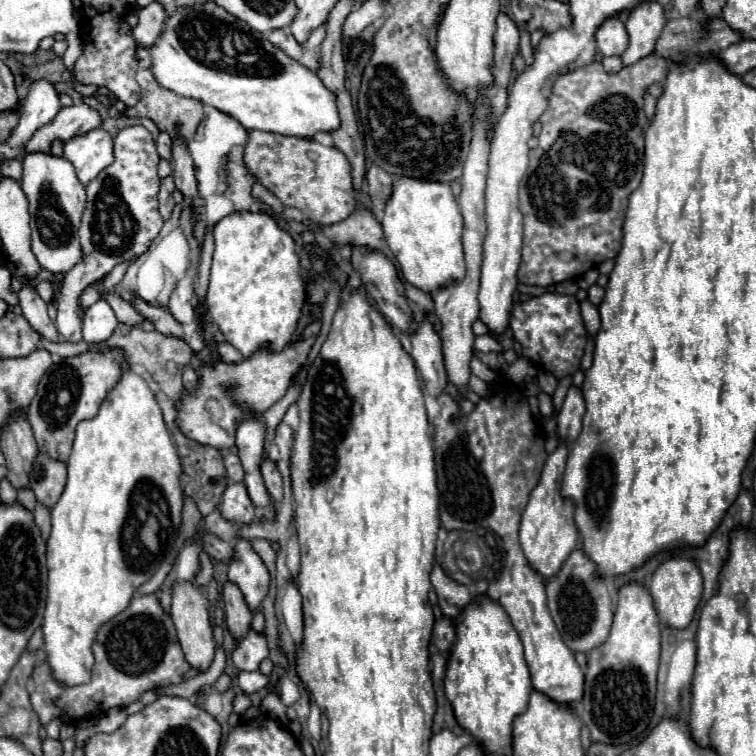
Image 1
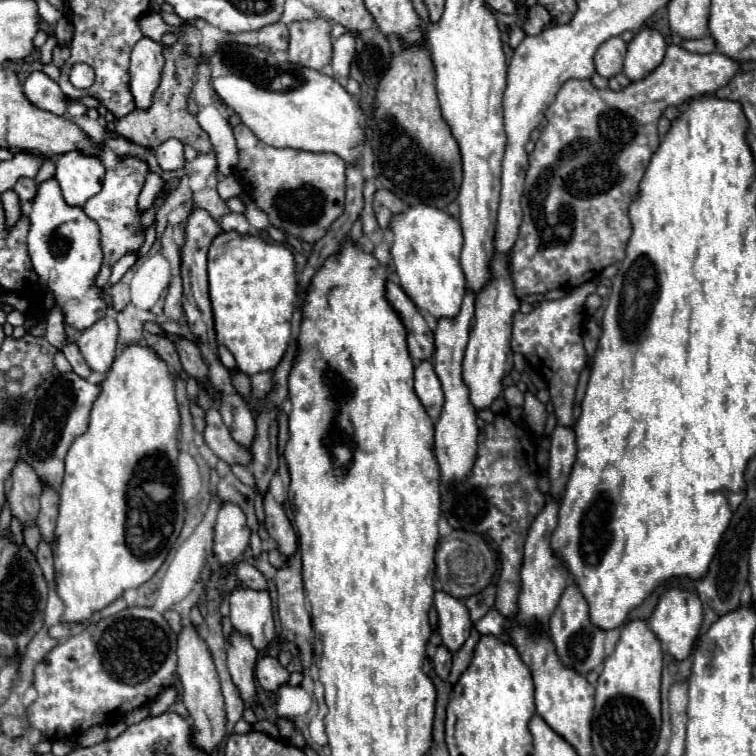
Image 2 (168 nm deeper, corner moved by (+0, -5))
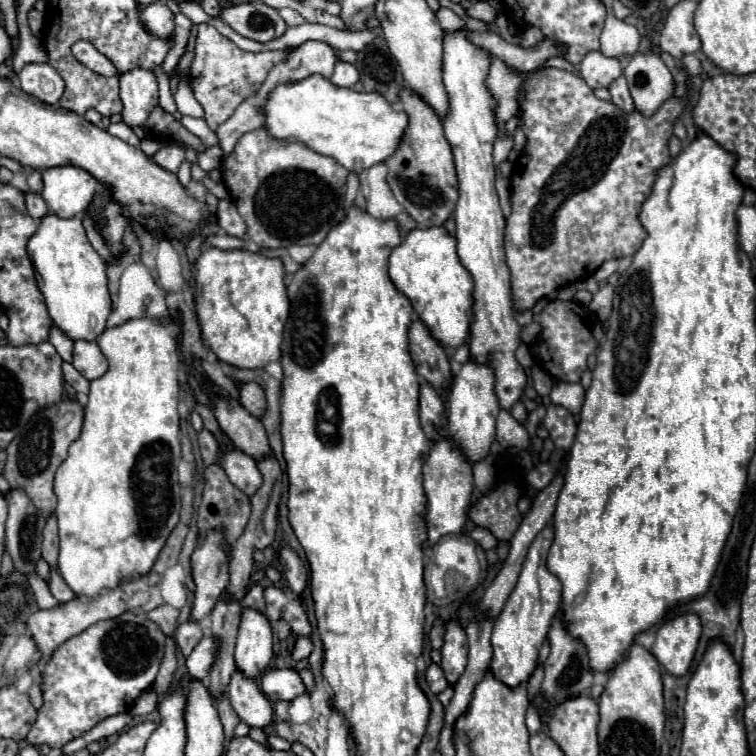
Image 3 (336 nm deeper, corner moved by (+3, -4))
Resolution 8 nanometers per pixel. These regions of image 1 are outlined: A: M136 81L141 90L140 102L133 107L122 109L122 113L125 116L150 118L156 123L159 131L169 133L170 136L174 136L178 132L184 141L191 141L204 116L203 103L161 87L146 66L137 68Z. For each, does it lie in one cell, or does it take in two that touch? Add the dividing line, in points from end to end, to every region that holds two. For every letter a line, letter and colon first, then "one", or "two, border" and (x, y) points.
A: one

